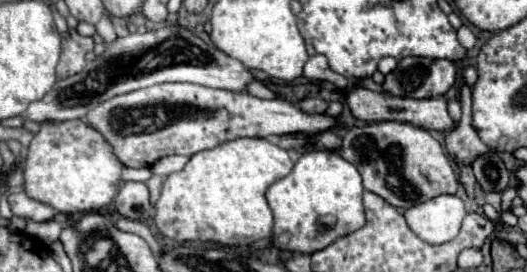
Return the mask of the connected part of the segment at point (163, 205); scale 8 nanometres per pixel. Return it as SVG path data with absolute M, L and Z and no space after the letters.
M235 139L221 143L213 149L199 151L189 159L189 163L181 171L171 173L165 179L163 193L155 203L155 213L157 213L155 225L161 231L161 235L179 243L209 241L209 243L237 247L269 237L273 233L273 213L267 205L265 191L275 181L283 179L291 169L293 169L293 161L289 153L267 139Z

